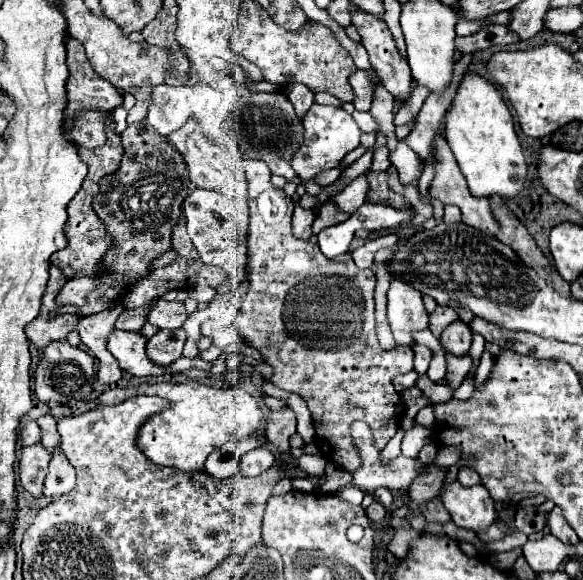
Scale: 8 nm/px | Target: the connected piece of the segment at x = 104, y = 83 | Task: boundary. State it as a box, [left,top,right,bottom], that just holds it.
[66,36,122,118]

